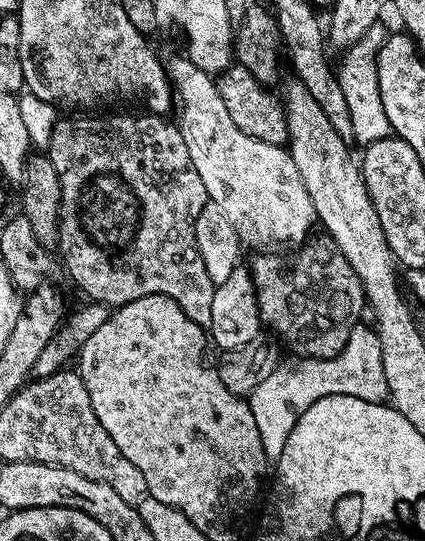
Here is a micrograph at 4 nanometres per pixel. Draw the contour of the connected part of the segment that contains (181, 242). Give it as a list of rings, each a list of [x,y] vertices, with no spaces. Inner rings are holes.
[[[141,111],[138,117],[129,113],[113,113],[110,117],[93,117],[97,115],[62,116],[51,131],[51,143],[47,156],[59,175],[59,191],[61,192],[61,210],[59,211],[59,233],[57,249],[65,260],[65,269],[69,277],[86,293],[90,302],[106,307],[126,305],[135,299],[143,299],[147,295],[167,295],[167,299],[175,299],[183,309],[183,315],[197,325],[208,327],[211,323],[211,299],[214,285],[211,275],[207,275],[207,267],[203,267],[203,255],[199,255],[199,247],[195,243],[195,219],[199,219],[199,211],[209,201],[207,187],[203,187],[203,179],[199,179],[199,171],[195,171],[195,163],[191,163],[191,154],[187,151],[187,143],[183,143],[181,130],[168,116]]]

